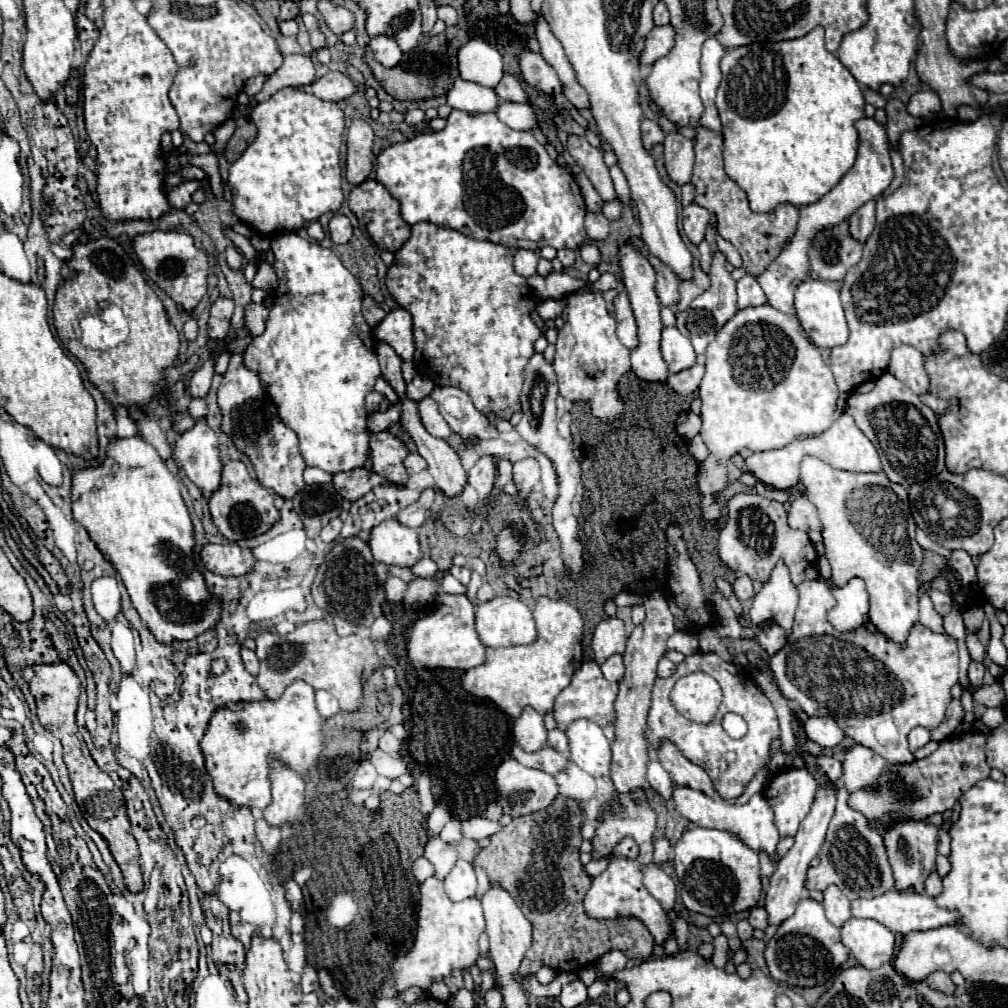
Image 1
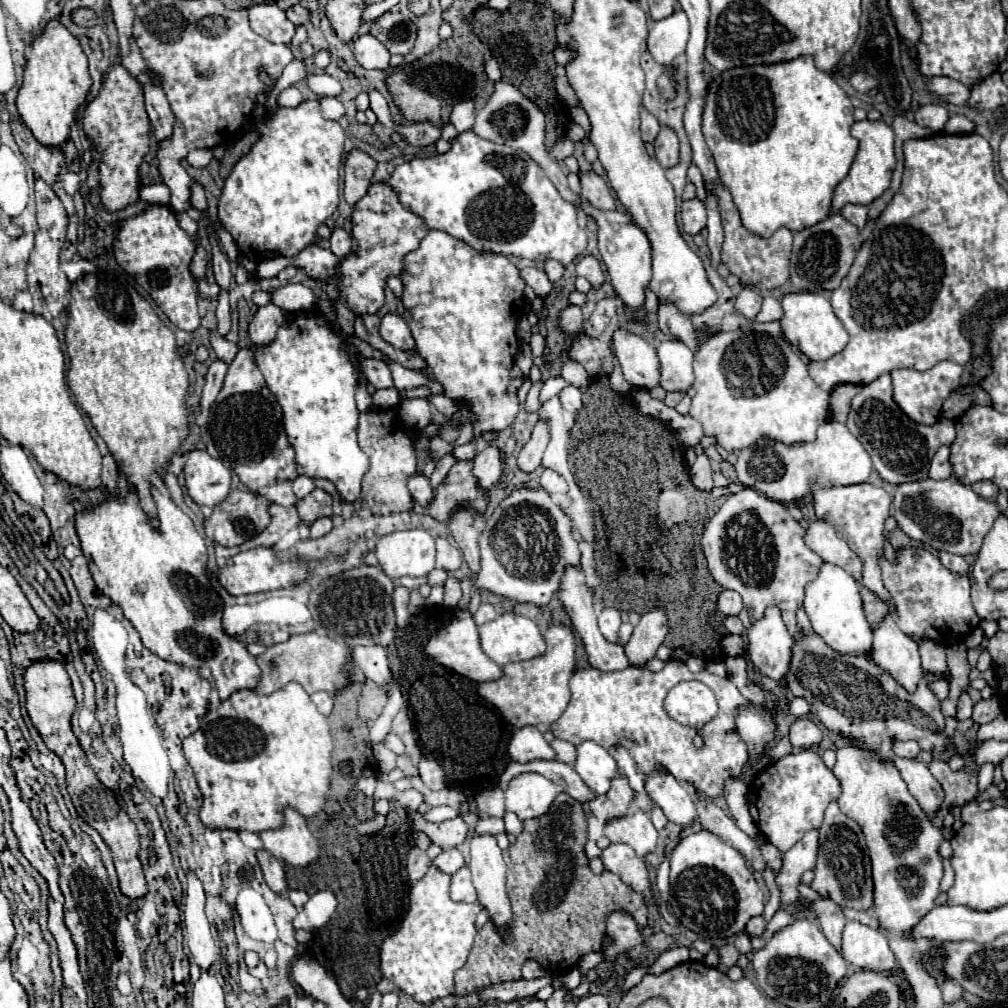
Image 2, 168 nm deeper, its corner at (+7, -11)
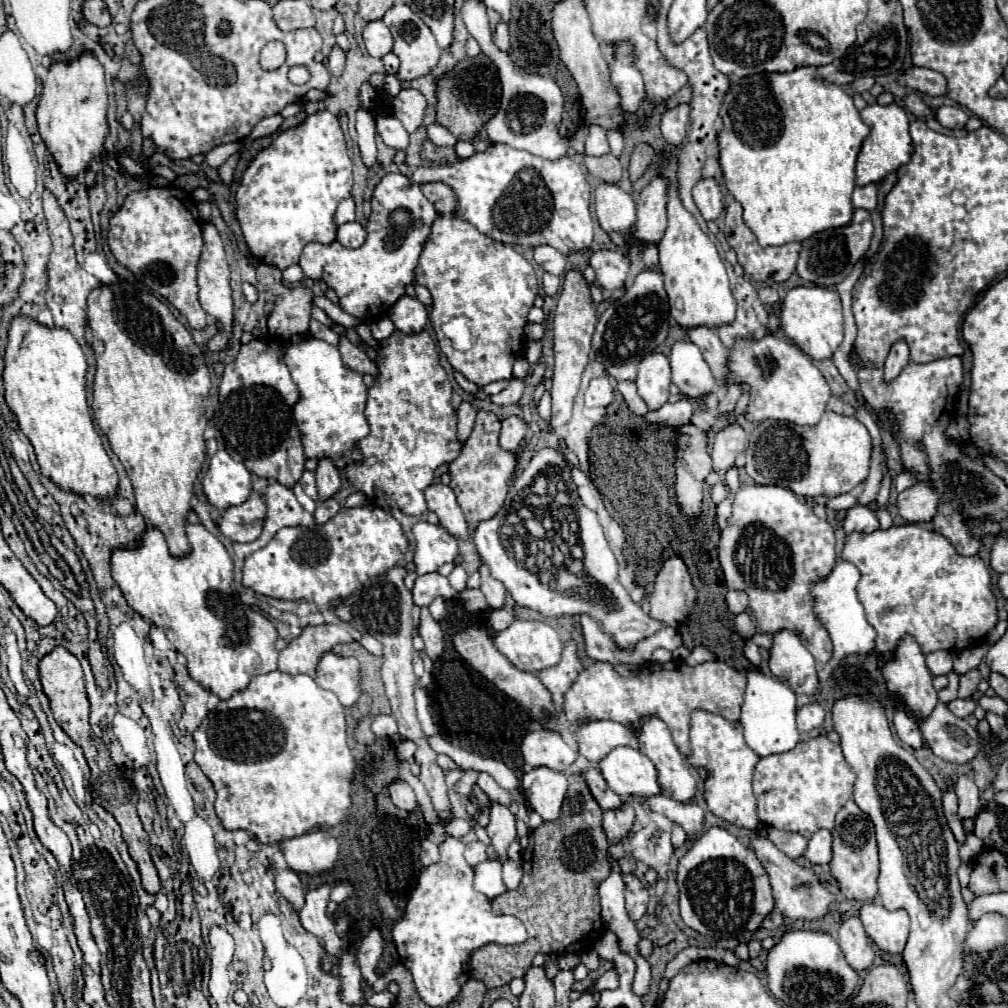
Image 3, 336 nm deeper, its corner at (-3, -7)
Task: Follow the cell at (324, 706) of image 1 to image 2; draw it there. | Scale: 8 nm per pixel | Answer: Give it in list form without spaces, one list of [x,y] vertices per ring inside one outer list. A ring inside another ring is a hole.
[[[314,693],[314,695],[312,695],[312,701],[316,703],[316,707],[318,707],[318,711],[320,711],[322,715],[330,715],[334,699],[332,699],[328,693]]]

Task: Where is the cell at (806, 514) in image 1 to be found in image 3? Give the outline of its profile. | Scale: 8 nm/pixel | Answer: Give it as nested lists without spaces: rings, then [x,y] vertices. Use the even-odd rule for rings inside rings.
[[[906,523],[890,529],[876,529],[874,533],[852,533],[846,539],[842,557],[854,563],[862,577],[858,581],[858,597],[864,605],[868,623],[876,629],[876,653],[894,653],[898,641],[904,635],[912,635],[920,645],[922,653],[932,651],[950,651],[960,653],[976,643],[984,641],[988,631],[998,623],[998,597],[992,591],[992,573],[984,561],[974,557],[960,555],[954,545],[936,531],[928,531],[918,523]]]

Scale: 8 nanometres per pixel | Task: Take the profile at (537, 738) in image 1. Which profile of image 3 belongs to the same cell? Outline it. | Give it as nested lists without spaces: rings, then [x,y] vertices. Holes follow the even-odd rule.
[[[550,729],[528,733],[522,741],[522,755],[530,767],[548,767],[552,771],[566,771],[576,759],[562,735]]]

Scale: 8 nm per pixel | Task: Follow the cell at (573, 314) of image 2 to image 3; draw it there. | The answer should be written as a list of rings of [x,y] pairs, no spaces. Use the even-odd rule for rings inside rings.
[[[576,269],[566,271],[562,293],[554,311],[554,377],[552,377],[552,421],[550,429],[556,431],[562,427],[572,415],[572,403],[580,387],[582,373],[588,365],[590,339],[596,325],[596,303],[590,297],[590,285],[584,275]]]

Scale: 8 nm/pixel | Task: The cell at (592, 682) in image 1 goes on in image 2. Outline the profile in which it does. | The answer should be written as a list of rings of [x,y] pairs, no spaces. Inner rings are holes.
[[[668,661],[660,673],[652,673],[648,669],[636,669],[636,667],[628,667],[624,671],[614,671],[614,673],[602,673],[590,667],[590,669],[580,669],[572,675],[570,691],[572,691],[572,699],[566,711],[550,727],[554,737],[574,745],[590,739],[602,745],[604,749],[612,745],[620,745],[632,755],[644,779],[648,779],[652,771],[664,769],[668,775],[674,775],[678,781],[686,781],[706,797],[716,799],[724,795],[726,779],[740,777],[742,771],[748,767],[750,749],[748,743],[738,735],[736,717],[734,717],[734,711],[746,707],[748,703],[728,677],[716,677],[706,669],[692,673],[682,661]],[[688,679],[706,683],[718,699],[718,709],[720,709],[718,715],[700,731],[700,737],[704,739],[702,747],[694,745],[696,731],[672,721],[662,707],[666,693],[676,683]]]

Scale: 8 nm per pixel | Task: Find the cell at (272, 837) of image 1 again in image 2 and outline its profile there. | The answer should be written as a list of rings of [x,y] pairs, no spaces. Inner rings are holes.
[[[258,849],[256,857],[258,857],[258,863],[262,867],[262,873],[264,873],[268,887],[272,891],[276,891],[278,895],[286,895],[288,887],[286,887],[286,877],[284,877],[284,869],[282,869],[280,859],[270,855],[266,849]]]

